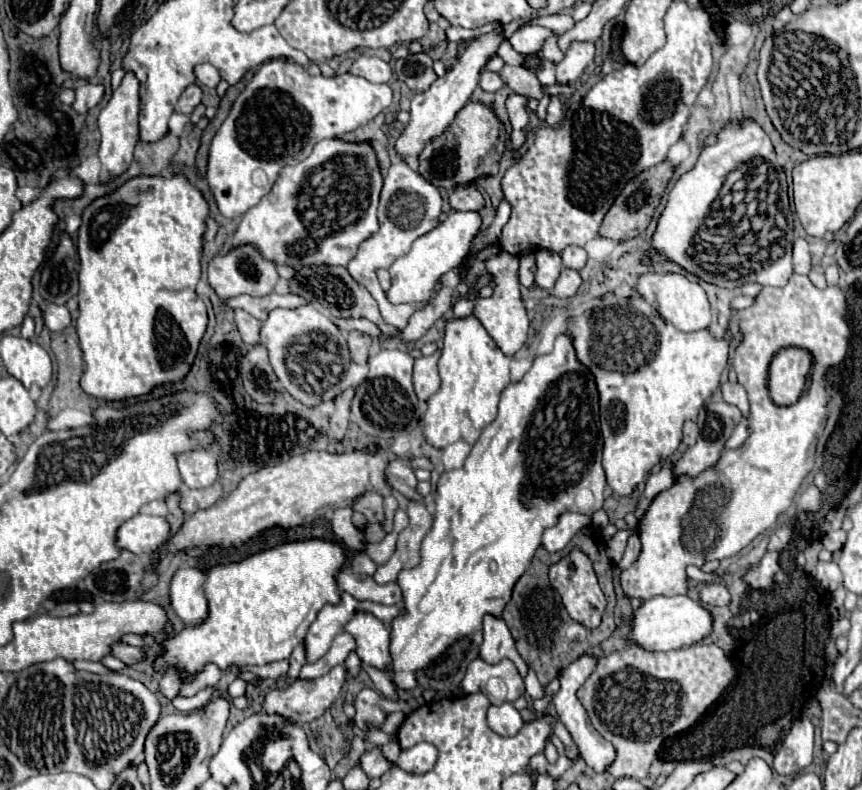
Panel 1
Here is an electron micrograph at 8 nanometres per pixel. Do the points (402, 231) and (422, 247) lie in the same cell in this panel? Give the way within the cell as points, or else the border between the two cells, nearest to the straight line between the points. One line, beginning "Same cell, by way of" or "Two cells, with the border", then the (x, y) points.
Two cells, with the border (388, 269), (397, 258), (409, 253), (413, 242), (417, 238), (436, 228), (442, 218)

